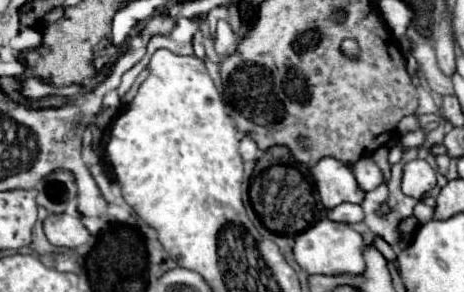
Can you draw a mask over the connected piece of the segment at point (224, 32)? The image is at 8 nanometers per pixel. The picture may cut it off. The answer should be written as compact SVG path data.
M219 20L217 22L217 40L215 40L215 50L219 56L229 56L237 48L237 36L231 30L229 22Z

